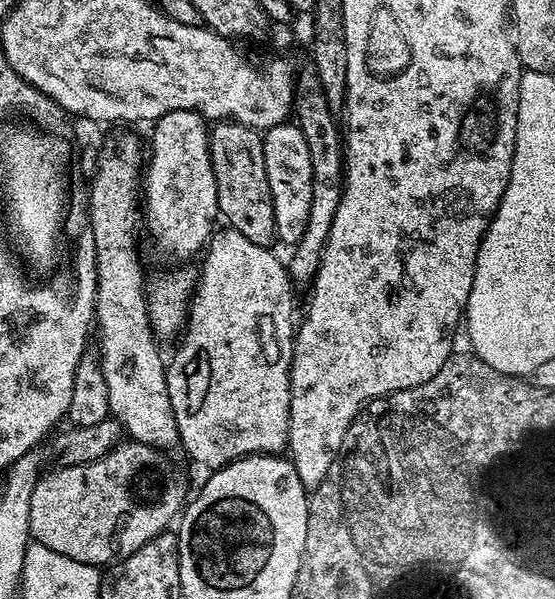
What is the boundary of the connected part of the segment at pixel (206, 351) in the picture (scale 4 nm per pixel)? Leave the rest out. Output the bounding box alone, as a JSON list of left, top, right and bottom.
[165,226,295,470]

